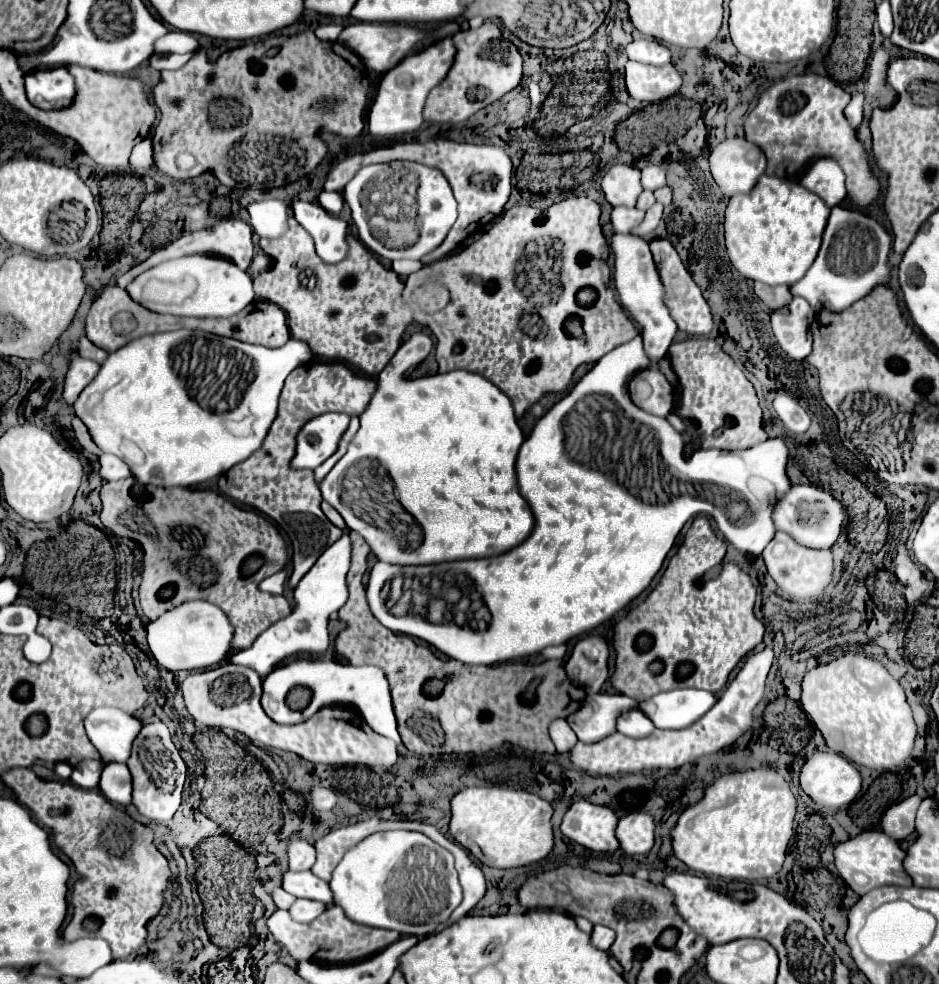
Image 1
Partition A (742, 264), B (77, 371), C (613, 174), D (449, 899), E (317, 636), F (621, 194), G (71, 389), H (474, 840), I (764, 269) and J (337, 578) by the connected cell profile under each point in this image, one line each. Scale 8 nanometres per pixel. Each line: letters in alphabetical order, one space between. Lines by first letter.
A I
B G
C F
D
E J
H

